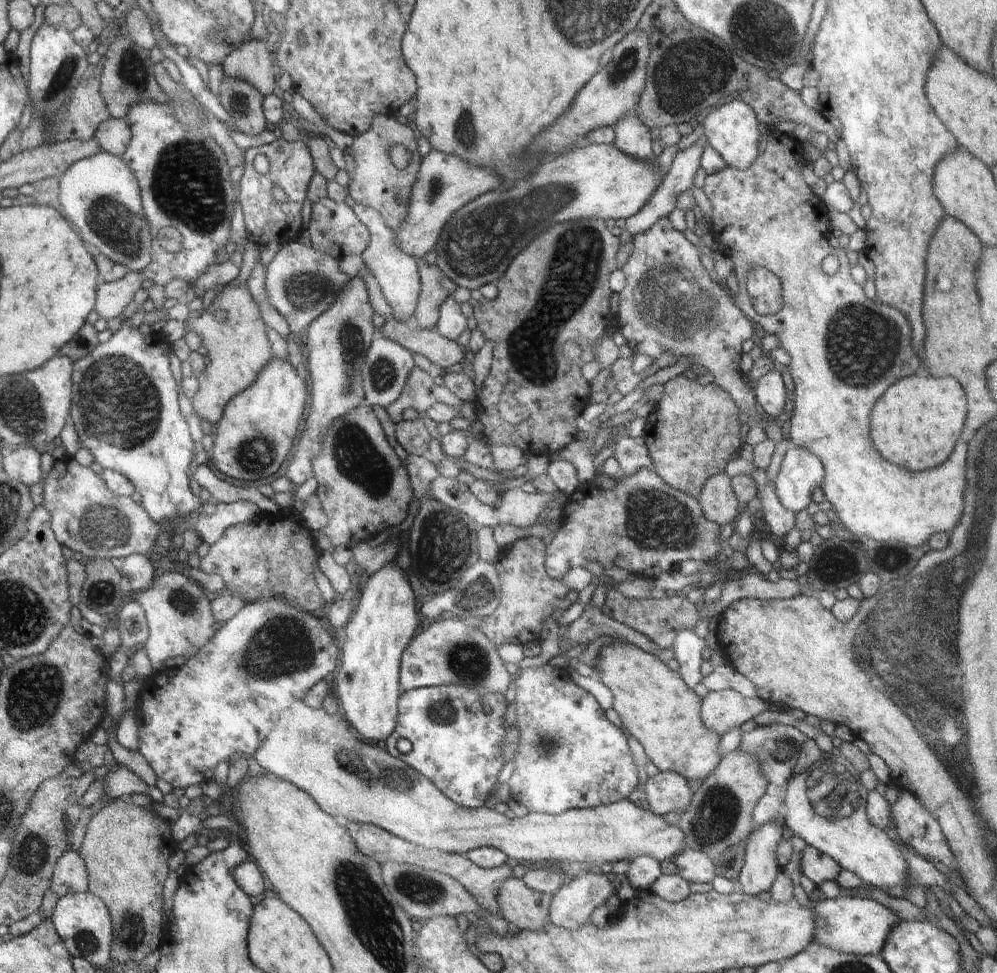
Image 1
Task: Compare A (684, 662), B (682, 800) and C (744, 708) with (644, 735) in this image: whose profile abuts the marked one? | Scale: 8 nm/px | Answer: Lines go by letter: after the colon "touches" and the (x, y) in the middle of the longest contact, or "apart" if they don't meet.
A: touches (685, 682)
B: touches (675, 773)
C: touches (704, 721)

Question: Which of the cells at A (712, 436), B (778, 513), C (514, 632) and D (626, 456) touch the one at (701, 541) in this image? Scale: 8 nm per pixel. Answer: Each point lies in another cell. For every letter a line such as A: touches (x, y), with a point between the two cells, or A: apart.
A: touches (673, 486)
B: apart
C: touches (545, 569)
D: touches (634, 471)

